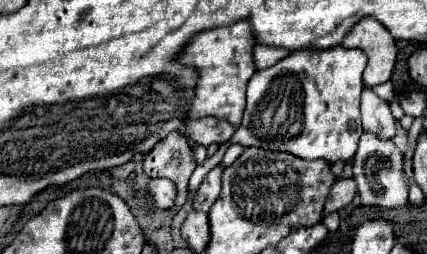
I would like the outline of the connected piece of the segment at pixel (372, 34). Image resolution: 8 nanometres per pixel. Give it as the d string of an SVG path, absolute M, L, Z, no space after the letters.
M364 17L354 31L346 35L342 45L362 49L368 55L368 65L364 69L366 87L376 87L390 79L398 55L396 41L382 23L374 21L374 17Z

